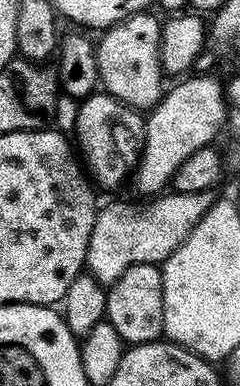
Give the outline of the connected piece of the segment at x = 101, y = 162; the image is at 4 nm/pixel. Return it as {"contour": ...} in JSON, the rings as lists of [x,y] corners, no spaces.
{"contour":[[[107,91],[94,92],[80,101],[78,123],[74,130],[74,145],[82,158],[82,165],[86,170],[87,176],[101,190],[103,190],[102,188],[116,189],[127,177],[129,180],[135,174],[136,167],[140,163],[140,155],[144,152],[145,124],[146,117],[141,110],[132,108],[131,105],[124,101],[119,101],[117,97]]]}

